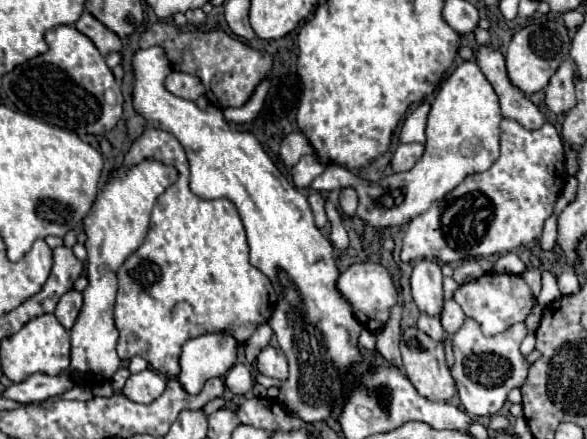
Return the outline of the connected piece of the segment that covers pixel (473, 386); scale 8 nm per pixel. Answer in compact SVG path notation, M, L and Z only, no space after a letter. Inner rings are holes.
M467 318L465 324L459 328L459 332L453 336L455 366L451 374L455 378L461 404L469 416L475 416L475 418L493 416L505 404L509 390L525 382L529 362L519 352L519 346L525 336L527 336L527 328L523 322L519 322L507 328L505 332L493 338L487 338L481 334L479 326L471 318Z

